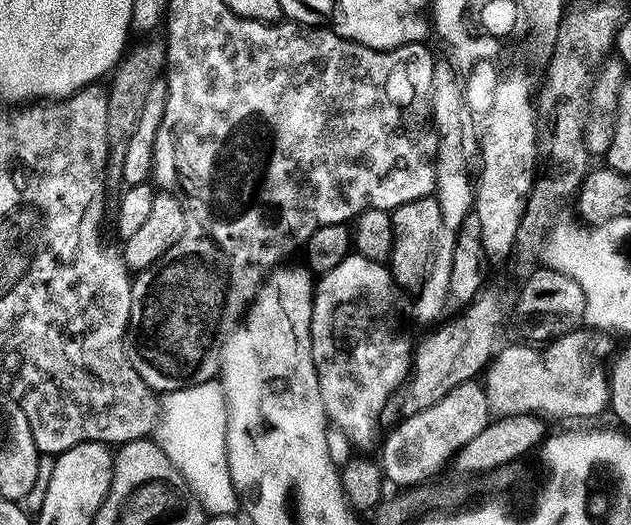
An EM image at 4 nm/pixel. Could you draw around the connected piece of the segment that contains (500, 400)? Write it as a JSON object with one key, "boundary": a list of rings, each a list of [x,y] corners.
{"boundary":[[[580,327],[575,329],[574,332],[570,333],[565,337],[558,337],[555,341],[550,343],[535,344],[526,343],[527,345],[513,345],[508,344],[504,347],[498,357],[487,366],[485,370],[485,388],[487,391],[487,402],[491,404],[491,412],[496,418],[512,417],[513,415],[525,415],[526,413],[538,413],[540,415],[551,417],[595,417],[598,413],[607,413],[611,404],[611,382],[608,377],[609,369],[608,366],[603,366],[603,360],[607,356],[610,358],[611,353],[611,337],[612,334],[607,331],[590,331],[586,333],[586,328]]]}

